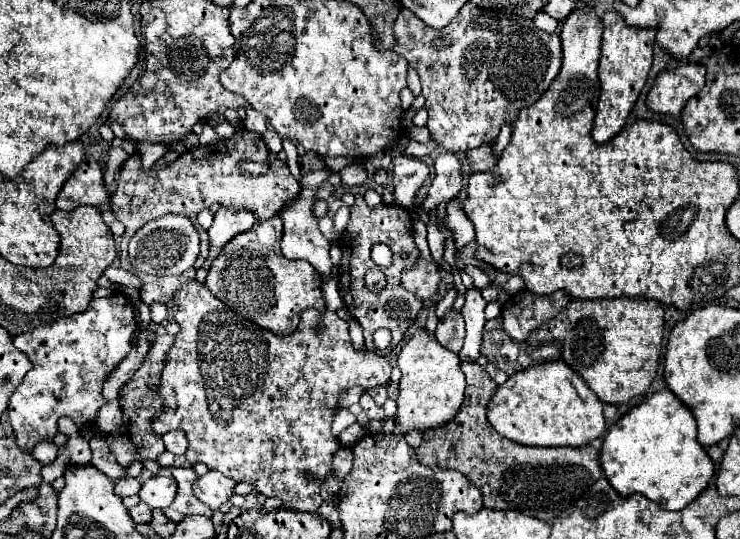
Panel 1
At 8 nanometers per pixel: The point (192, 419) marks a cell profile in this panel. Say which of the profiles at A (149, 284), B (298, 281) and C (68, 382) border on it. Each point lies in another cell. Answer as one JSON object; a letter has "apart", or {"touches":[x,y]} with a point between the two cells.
{"A":{"touches":[180,286]},"B":{"touches":[254,321]},"C":"apart"}

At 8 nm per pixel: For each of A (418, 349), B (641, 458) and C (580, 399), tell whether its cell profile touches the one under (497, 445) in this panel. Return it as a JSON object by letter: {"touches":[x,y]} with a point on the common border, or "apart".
{"A":{"touches":[461,402]},"B":{"touches":[601,465]},"C":{"touches":[516,441]}}

